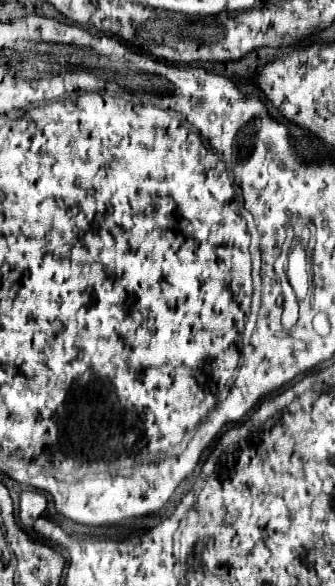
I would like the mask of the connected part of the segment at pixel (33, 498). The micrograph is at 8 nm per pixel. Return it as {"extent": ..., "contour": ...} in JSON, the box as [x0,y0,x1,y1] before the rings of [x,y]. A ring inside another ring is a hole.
{"extent":[19,491,47,525],"contour":[[[27,491],[21,493],[21,505],[19,505],[19,519],[23,525],[33,525],[37,517],[45,511],[47,499],[43,493],[37,491]]]}

